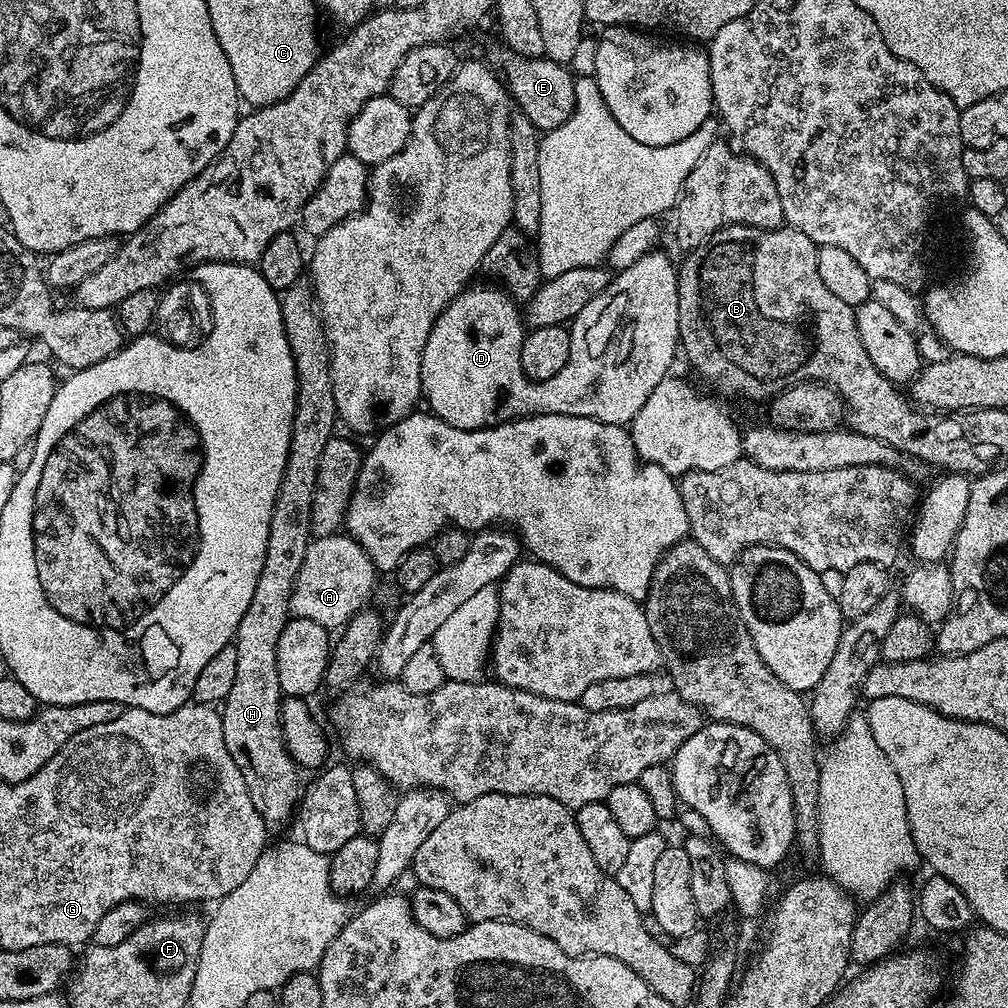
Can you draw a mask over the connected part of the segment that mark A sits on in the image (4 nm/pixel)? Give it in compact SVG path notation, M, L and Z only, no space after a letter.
M317 536L308 546L306 558L302 558L302 570L298 570L288 611L295 618L310 618L310 622L318 622L318 626L329 630L343 629L344 625L367 605L364 603L371 598L372 591L376 588L376 576L378 577L378 569L374 566L370 554L366 554L366 550L358 546L353 536Z

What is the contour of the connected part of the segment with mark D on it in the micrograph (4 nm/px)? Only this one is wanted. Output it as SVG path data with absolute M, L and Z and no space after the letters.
M649 250L638 258L638 262L634 262L634 266L619 269L606 286L606 290L602 290L602 294L598 294L598 298L590 298L590 302L586 302L584 309L576 315L576 319L571 321L570 324L572 345L570 346L568 364L562 366L562 370L558 370L558 374L554 374L554 378L546 378L545 380L531 380L522 370L520 351L526 335L526 325L517 301L513 300L503 287L497 286L495 283L492 283L493 285L473 283L465 288L463 292L457 294L444 307L442 314L438 314L438 318L430 330L430 338L426 338L426 346L422 350L422 386L420 391L426 404L428 400L429 406L427 405L427 407L430 409L431 415L437 416L439 420L446 422L450 426L458 426L462 430L493 428L496 424L505 424L511 420L521 420L524 416L545 416L546 414L585 416L591 420L601 420L607 424L631 425L634 414L638 414L638 410L642 410L642 405L645 404L646 398L650 398L650 394L654 394L654 386L658 386L658 382L669 379L671 372L668 371L672 368L672 359L675 358L676 352L678 356L678 345L680 343L678 286L676 285L678 268L675 263L672 265L672 260L666 253L656 251L660 250Z

